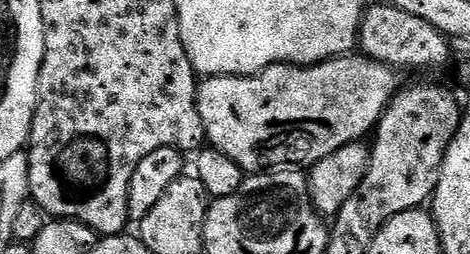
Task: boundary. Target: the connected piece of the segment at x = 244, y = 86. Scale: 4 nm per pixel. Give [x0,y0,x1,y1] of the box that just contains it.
[196,55,401,174]

